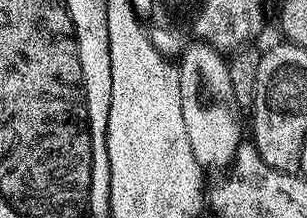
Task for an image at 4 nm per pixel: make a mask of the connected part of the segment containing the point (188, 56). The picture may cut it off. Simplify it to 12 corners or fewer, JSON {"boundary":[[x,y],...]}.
{"boundary":[[179,54],[182,120],[201,169],[227,170],[242,134],[225,54]]}

